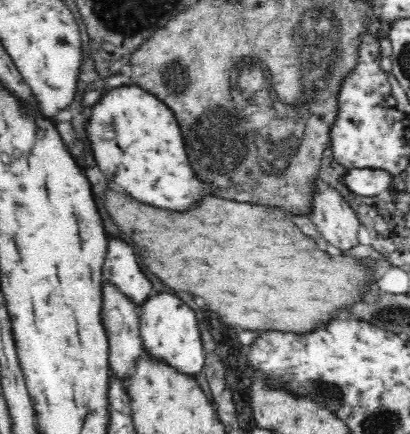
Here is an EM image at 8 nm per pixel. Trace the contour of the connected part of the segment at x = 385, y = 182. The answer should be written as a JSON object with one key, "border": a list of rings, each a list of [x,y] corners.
{"border":[[[349,169],[342,181],[351,192],[359,196],[377,197],[381,192],[393,190],[393,176],[378,169]]]}

